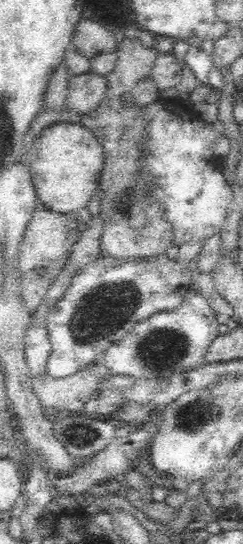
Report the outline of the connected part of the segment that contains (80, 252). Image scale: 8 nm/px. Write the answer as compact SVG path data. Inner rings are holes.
M93 217L91 227L87 227L83 231L83 237L73 245L73 249L69 251L69 257L65 261L65 267L61 271L61 275L57 275L57 279L49 285L47 295L43 299L43 307L41 311L47 313L49 309L53 309L53 305L65 295L67 287L71 285L71 279L85 267L89 265L97 255L101 255L101 219Z

